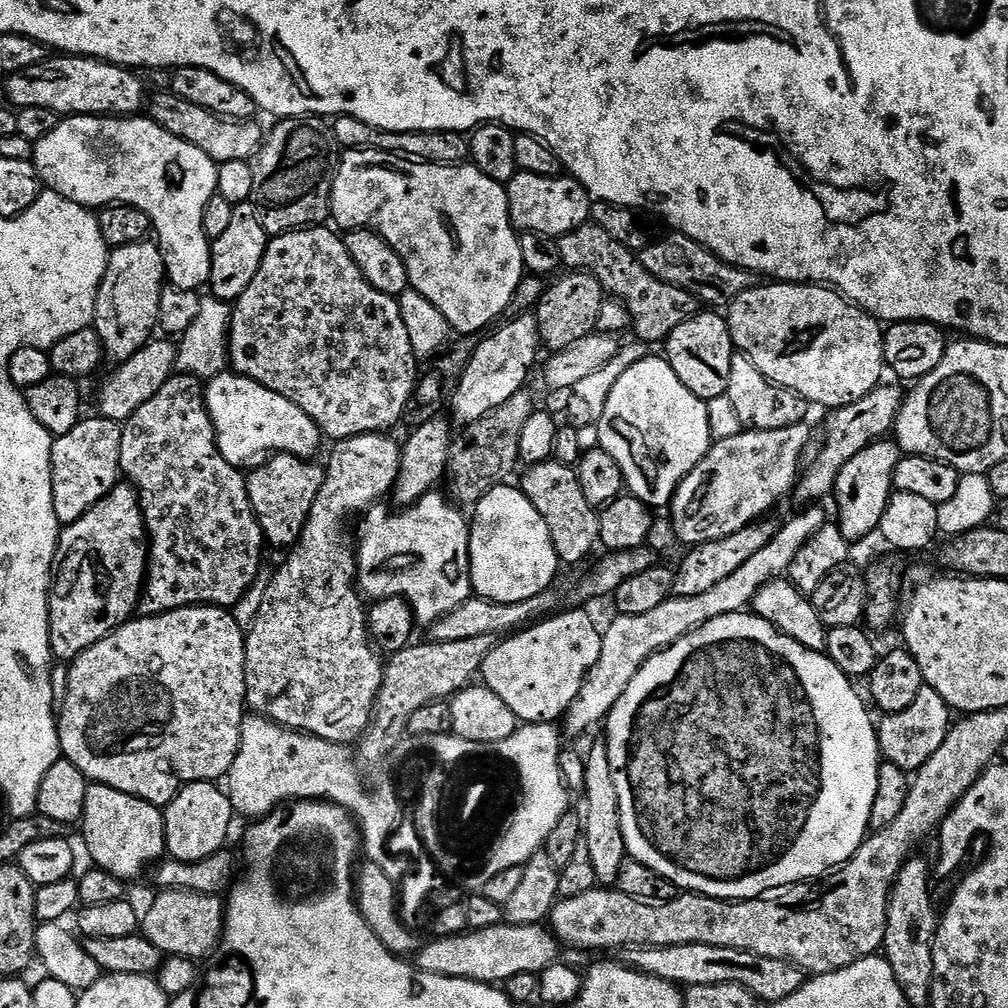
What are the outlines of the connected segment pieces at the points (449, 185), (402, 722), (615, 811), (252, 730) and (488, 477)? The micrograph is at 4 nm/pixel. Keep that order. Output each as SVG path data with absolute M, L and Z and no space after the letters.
M357 148L348 150L343 153L344 157L340 160L340 165L335 165L334 175L331 177L332 185L330 191L332 194L332 202L330 205L330 216L334 221L344 227L344 230L353 228L368 228L371 232L377 232L382 238L386 238L386 242L390 242L390 246L400 255L402 262L408 271L408 283L418 294L422 294L426 299L434 305L442 314L442 318L446 318L449 329L456 334L468 334L464 332L480 332L483 333L487 324L495 325L500 315L507 308L513 307L512 299L518 290L521 280L524 279L526 273L524 263L522 262L522 246L520 245L520 236L517 229L512 227L512 219L508 213L508 189L503 184L494 182L494 178L486 178L486 174L482 174L482 170L478 170L476 165L471 162L462 164L418 164L415 160L405 160L403 156L392 156L388 152L379 152L373 148Z
M484 634L478 638L462 638L462 642L413 642L401 652L387 657L382 686L378 690L374 719L359 741L360 756L368 764L379 765L400 740L406 736L408 719L419 708L447 701L473 683L472 675L484 667L484 660L494 650L496 636Z
M607 751L590 753L588 761L584 764L584 804L588 809L582 812L582 844L589 852L597 885L615 885L618 869L626 859L626 849L620 821L618 790L614 790L614 778L610 774L610 758Z
M259 714L247 715L240 731L239 752L226 777L226 791L233 811L257 820L285 803L326 800L355 814L366 806L362 797L368 790L358 780L348 751L345 745L286 728Z
M525 390L514 394L510 402L498 406L498 410L486 414L478 422L467 425L461 431L464 433L461 436L459 433L453 439L452 451L448 454L446 480L447 483L452 483L451 495L461 505L475 505L476 501L481 500L490 490L505 483L509 479L508 475L515 470L516 464L521 463L518 442L522 442L522 426L526 426L526 418L530 418L530 414L538 408L530 392Z

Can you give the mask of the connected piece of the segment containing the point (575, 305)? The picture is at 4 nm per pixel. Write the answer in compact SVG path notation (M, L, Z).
M573 271L564 275L555 281L557 284L553 288L551 285L545 291L534 309L540 327L540 343L545 349L548 348L549 353L564 352L566 346L574 346L574 342L593 335L596 332L598 310L602 310L602 302L606 299L604 288L588 272Z

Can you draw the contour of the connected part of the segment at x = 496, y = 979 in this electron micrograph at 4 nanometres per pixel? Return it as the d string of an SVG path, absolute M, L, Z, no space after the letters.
M501 922L486 928L464 932L461 936L442 936L429 939L416 952L414 964L421 972L477 980L480 984L500 986L518 974L539 974L561 959L561 945L551 931L538 924L522 926Z

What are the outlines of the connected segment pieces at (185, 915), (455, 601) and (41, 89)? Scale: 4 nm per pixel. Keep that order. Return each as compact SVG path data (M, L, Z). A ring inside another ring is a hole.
M177 888L164 890L160 897L142 912L142 934L165 957L185 956L193 962L207 957L224 935L226 904L219 895L204 896L201 892L183 892Z
M433 490L417 504L396 510L400 512L373 506L359 521L356 548L359 591L372 602L400 596L412 607L412 615L420 626L436 624L474 596L468 553L470 524L459 512L461 509L445 496L440 490Z
M56 54L46 58L41 64L30 66L26 70L14 73L3 81L4 92L8 95L7 103L19 110L30 106L42 106L61 118L69 116L135 116L145 107L146 92L144 84L135 71L121 68L119 64L109 64L106 60L94 60L91 56L73 56Z

